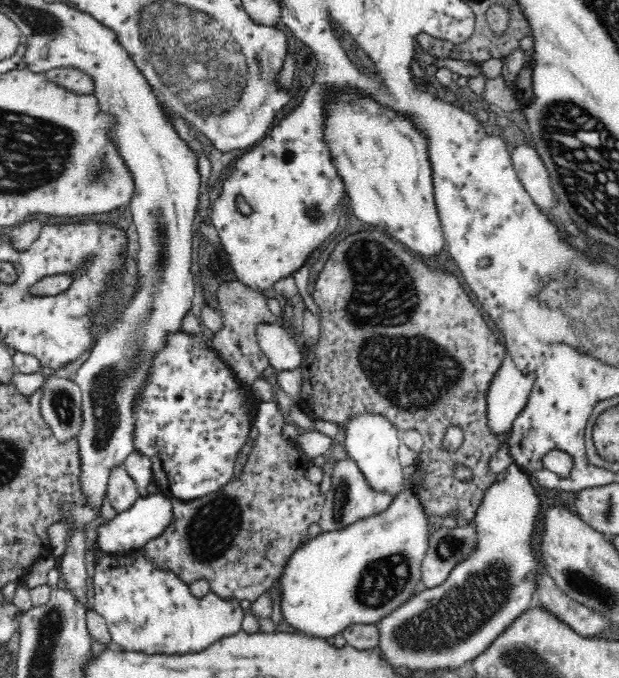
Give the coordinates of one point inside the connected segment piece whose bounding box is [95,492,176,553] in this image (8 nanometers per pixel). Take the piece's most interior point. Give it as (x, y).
(150, 517)

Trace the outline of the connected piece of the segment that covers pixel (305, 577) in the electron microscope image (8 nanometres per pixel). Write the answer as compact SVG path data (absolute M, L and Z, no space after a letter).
M406 489L402 494L402 498L398 498L392 502L391 508L386 510L386 514L380 514L376 518L368 518L362 520L350 528L344 530L336 530L334 532L322 532L316 537L308 537L302 543L296 546L296 550L292 550L292 554L285 560L285 564L281 567L281 574L277 576L274 587L278 588L278 602L280 602L280 614L284 618L284 622L288 626L292 626L300 635L312 638L322 638L324 640L332 641L333 637L340 632L344 632L346 628L353 624L372 624L381 621L385 616L388 616L400 604L404 604L404 600L408 600L420 580L420 558L424 554L425 542L428 539L434 522L425 517L424 510L421 509L421 503L412 494L411 490Z

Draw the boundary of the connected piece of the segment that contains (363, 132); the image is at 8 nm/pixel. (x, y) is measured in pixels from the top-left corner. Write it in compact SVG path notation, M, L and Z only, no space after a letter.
M372 101L340 102L330 120L330 143L339 173L343 175L354 214L388 230L414 254L436 260L446 250L434 193L424 137L408 121L381 110Z

